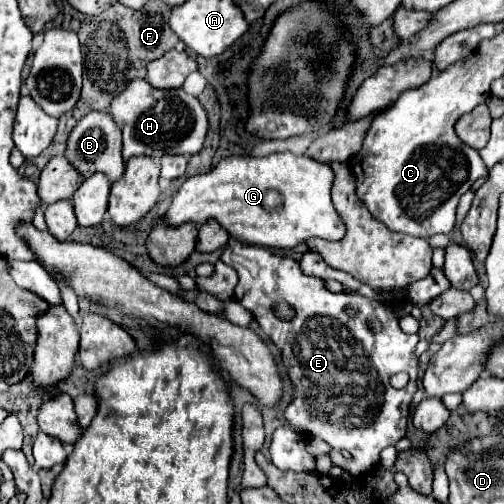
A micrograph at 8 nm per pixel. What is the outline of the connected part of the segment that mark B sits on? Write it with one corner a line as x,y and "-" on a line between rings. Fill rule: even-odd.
91,111
69,133
65,157
83,179
91,177
93,173
107,173
109,181
117,181
125,171
125,163
121,159
121,129
109,115

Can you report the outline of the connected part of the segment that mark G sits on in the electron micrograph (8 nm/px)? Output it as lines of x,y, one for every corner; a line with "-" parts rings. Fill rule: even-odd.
231,155
211,171
189,177
173,195
163,223
179,227
183,223
203,225
213,219
241,243
275,249
291,249
311,237
337,241
343,237
345,225
331,203
331,183
331,167
305,155

